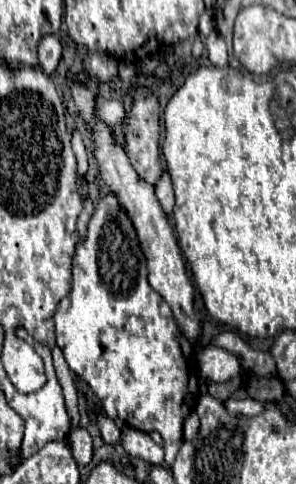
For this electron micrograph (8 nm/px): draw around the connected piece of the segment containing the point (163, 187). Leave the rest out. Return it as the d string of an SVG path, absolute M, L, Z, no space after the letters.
M166 170L162 172L162 176L156 182L156 196L158 196L160 204L162 204L162 210L166 214L170 214L172 206L174 206L174 190L172 190L172 182L170 182L170 176L168 176Z

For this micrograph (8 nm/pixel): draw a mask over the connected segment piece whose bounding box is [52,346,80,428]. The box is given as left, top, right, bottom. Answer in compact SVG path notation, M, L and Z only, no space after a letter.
M58 346L52 348L52 356L54 356L54 366L56 366L56 374L60 380L60 386L64 390L64 398L66 398L66 410L72 422L72 428L78 428L80 424L80 412L78 412L78 392L76 392L76 384L72 378L72 372L64 360L64 354Z

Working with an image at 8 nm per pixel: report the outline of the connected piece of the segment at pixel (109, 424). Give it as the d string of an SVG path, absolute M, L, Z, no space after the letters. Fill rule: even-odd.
M96 414L96 426L100 428L100 434L102 434L102 438L106 440L106 442L110 442L110 444L116 444L116 442L120 442L120 428L114 424L114 420L112 418L108 418L106 414Z

